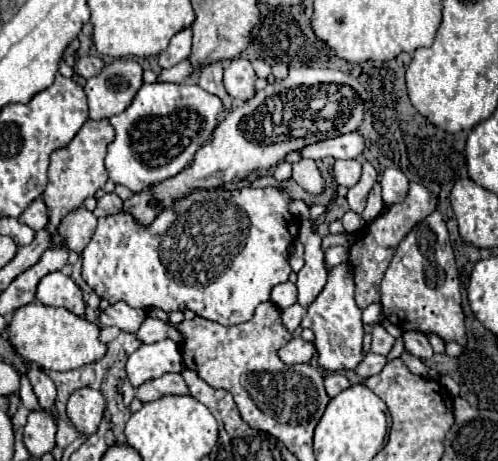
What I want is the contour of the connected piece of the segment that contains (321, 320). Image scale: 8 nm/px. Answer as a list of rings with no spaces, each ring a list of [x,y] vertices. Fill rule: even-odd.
[[[339,264],[329,272],[325,288],[315,298],[315,302],[309,304],[301,326],[307,326],[315,332],[315,348],[321,368],[337,372],[337,370],[355,370],[359,366],[359,362],[363,360],[365,332],[361,322],[361,310],[353,298],[353,274],[349,270],[349,264]]]

